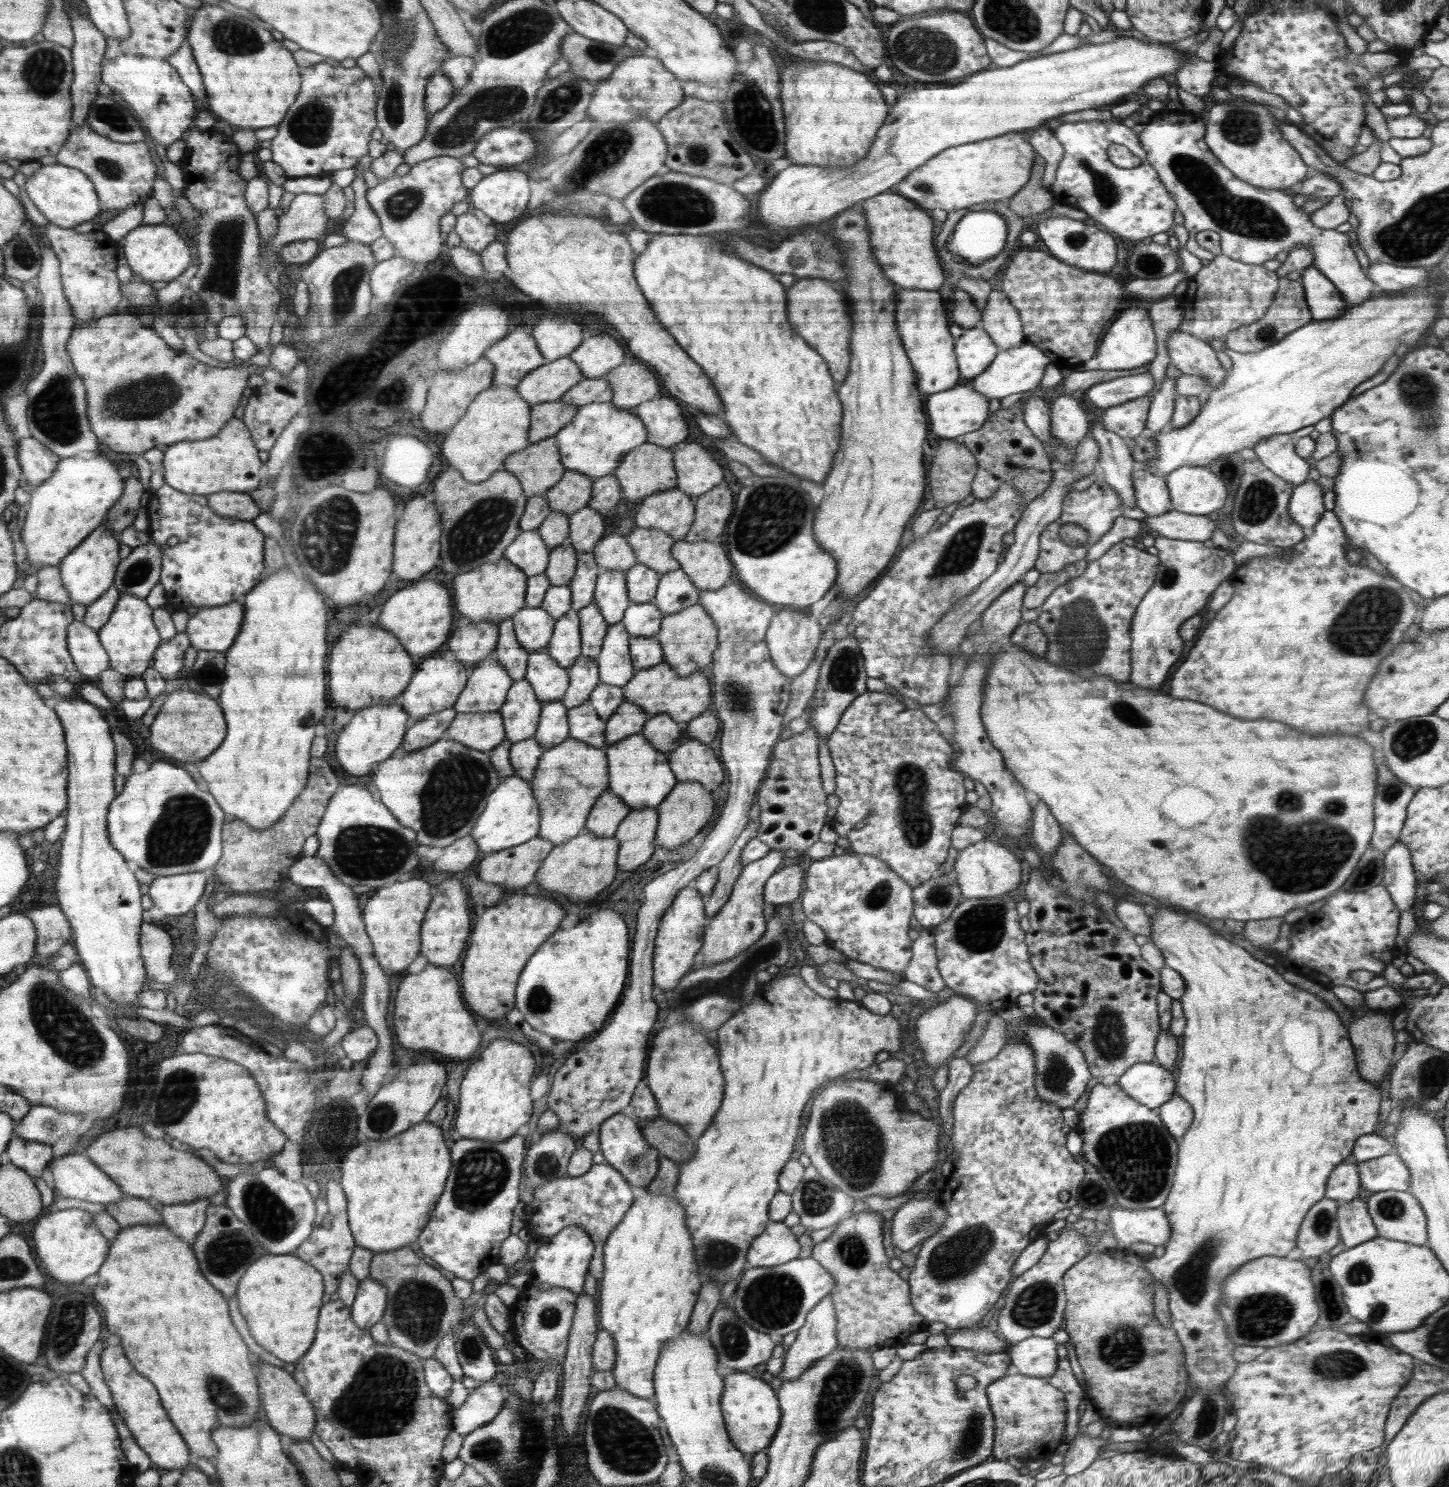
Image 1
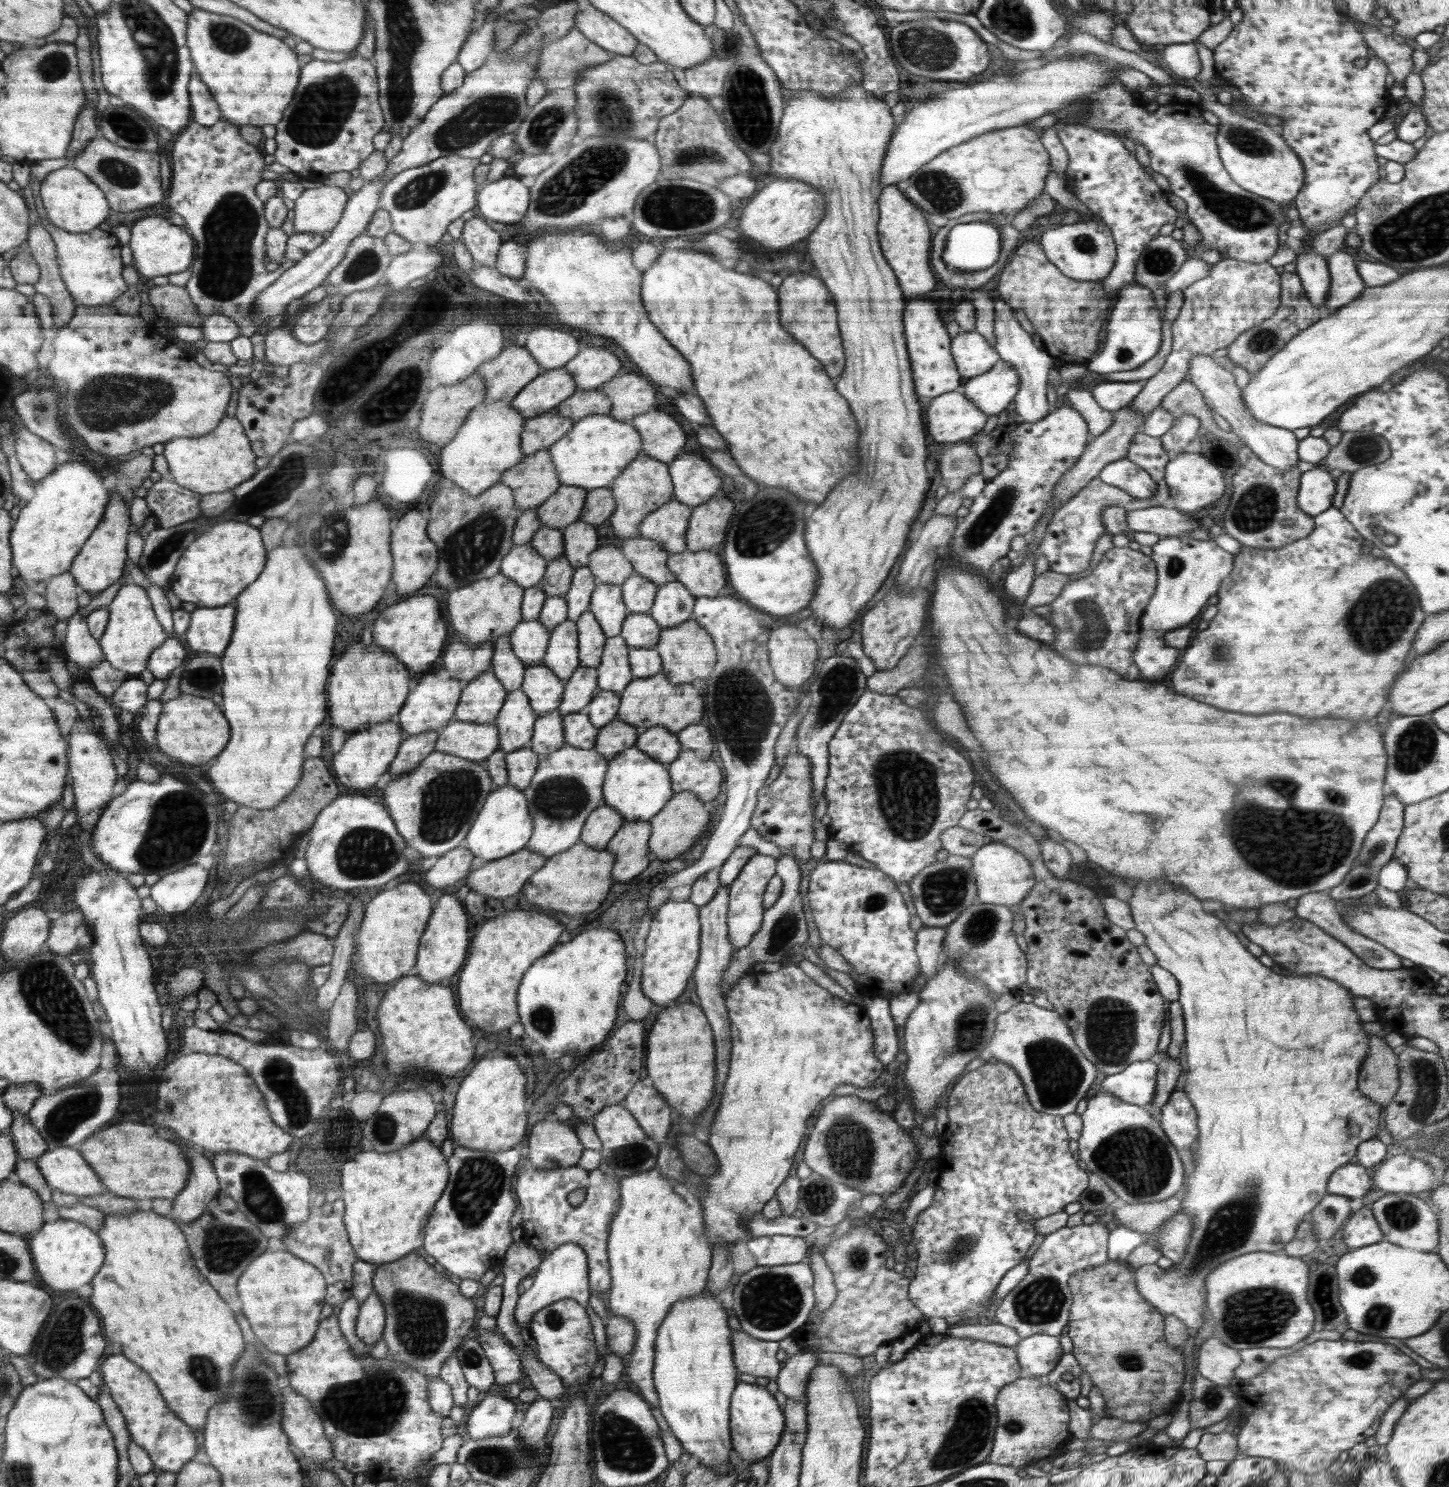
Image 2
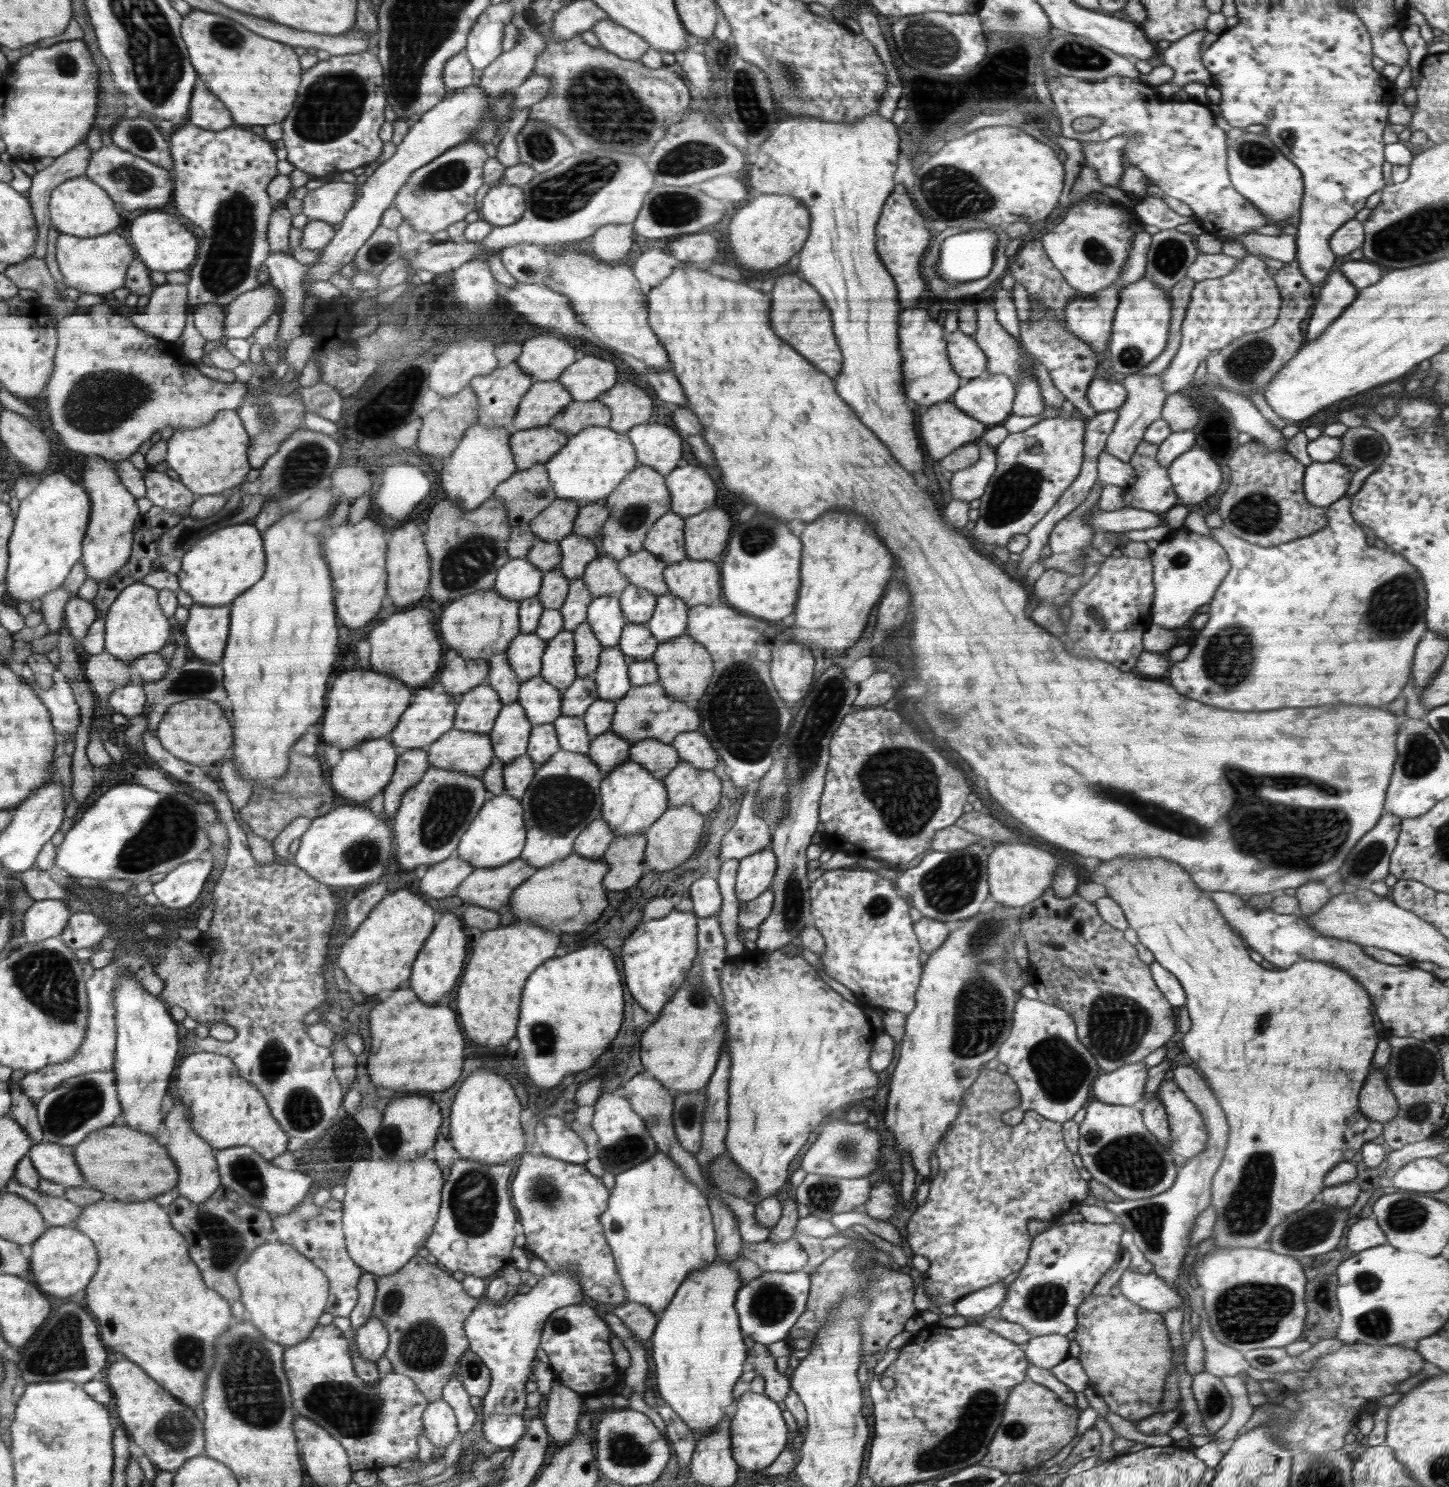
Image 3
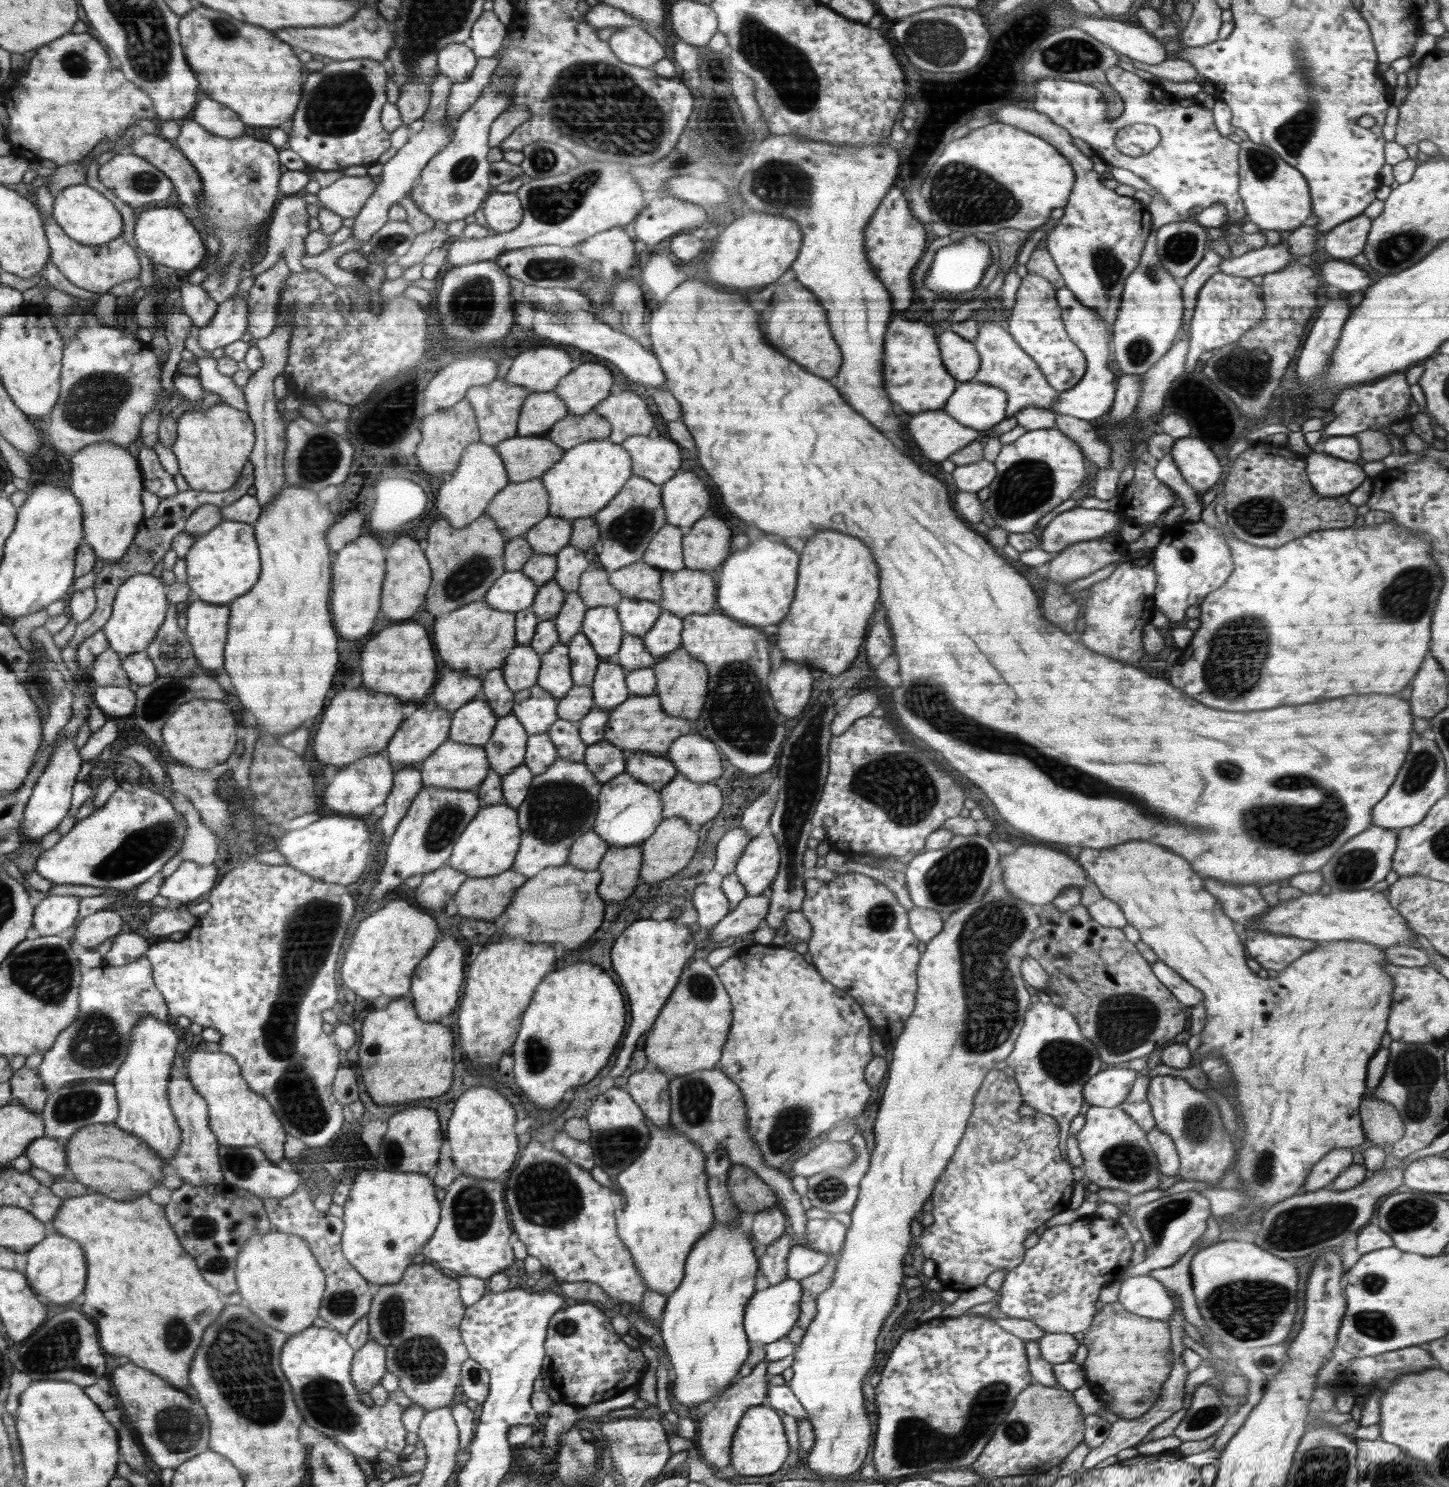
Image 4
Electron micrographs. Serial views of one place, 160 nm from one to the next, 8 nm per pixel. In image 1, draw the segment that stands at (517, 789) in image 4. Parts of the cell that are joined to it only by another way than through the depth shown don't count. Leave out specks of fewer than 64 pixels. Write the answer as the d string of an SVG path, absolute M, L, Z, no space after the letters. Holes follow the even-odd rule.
M534 737L514 743L509 750L509 759L514 769L514 775L531 781L544 751L545 749Z

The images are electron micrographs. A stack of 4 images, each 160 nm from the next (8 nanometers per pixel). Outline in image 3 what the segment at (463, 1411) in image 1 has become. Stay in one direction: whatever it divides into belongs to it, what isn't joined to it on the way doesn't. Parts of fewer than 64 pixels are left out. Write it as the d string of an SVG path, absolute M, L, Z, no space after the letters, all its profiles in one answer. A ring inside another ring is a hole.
M493 1414L484 1416L482 1422L484 1440L502 1449L513 1449L524 1437L526 1425L519 1414Z

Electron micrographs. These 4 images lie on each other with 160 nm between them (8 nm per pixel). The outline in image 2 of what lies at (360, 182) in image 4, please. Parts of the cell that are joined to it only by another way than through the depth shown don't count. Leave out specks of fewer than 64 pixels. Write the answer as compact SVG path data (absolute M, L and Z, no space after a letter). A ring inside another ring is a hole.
M324 183L315 189L305 189L295 201L294 232L334 230L346 210L349 194L349 190Z

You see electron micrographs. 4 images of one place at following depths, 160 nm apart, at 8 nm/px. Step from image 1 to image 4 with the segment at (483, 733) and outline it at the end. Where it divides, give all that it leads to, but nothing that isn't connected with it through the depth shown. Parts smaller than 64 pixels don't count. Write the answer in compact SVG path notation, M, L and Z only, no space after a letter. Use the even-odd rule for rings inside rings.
M449 738L419 767L424 786L441 786L442 788L456 788L457 790L474 791L487 775L491 767L488 764L487 751L483 746L462 744Z

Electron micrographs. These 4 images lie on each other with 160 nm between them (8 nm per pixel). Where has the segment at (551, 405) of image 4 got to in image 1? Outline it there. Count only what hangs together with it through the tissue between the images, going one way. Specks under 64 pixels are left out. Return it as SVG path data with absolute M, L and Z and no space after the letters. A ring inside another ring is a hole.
M563 356L528 372L517 389L520 397L528 401L531 407L535 407L538 404L560 400L583 379L579 364L570 360L569 356Z

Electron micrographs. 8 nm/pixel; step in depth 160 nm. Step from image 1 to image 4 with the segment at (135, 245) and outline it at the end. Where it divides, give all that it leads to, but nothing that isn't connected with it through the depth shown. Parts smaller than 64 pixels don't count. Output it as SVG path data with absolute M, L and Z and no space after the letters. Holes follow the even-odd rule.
M152 208L140 213L136 218L134 229L134 240L140 250L146 252L146 256L154 263L160 263L180 270L194 270L202 264L206 252L202 238L198 230L186 220L179 208Z

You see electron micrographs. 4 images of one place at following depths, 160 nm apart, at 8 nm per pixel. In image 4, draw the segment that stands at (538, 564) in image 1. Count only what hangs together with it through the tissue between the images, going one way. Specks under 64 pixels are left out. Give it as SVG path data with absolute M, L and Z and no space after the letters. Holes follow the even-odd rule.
M506 570L495 580L494 586L487 592L485 601L490 608L515 613L531 607L535 603L538 590L535 581L521 570Z

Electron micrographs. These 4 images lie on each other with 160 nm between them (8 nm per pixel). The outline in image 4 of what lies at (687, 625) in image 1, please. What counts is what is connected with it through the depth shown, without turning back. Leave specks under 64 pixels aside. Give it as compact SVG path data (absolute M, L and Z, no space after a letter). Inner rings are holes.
M682 646L653 664L652 670L656 677L655 694L659 696L667 714L688 720L696 720L700 716L706 703L706 686L710 686L710 674L706 674L706 667L707 664L696 660Z

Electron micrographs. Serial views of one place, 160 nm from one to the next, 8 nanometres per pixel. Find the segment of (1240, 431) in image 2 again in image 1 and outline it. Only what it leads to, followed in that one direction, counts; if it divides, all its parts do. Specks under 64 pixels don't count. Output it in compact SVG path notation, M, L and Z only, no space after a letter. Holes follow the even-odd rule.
M1175 326L1167 338L1167 349L1172 366L1183 374L1207 378L1210 390L1225 381L1227 370L1218 361L1216 351L1205 340L1178 330ZM1282 434L1260 440L1253 446L1258 456L1257 460L1264 464L1268 471L1283 478L1286 483L1293 484L1294 487L1308 479L1312 468L1311 461L1296 454L1295 440L1293 434Z

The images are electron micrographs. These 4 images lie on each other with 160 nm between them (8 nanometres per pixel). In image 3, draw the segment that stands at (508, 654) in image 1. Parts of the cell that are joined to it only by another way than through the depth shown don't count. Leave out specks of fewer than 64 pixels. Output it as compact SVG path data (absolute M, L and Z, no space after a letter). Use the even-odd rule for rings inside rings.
M495 654L488 660L490 674L485 680L499 694L503 706L517 702L521 682L517 679L514 669L508 664L507 654Z

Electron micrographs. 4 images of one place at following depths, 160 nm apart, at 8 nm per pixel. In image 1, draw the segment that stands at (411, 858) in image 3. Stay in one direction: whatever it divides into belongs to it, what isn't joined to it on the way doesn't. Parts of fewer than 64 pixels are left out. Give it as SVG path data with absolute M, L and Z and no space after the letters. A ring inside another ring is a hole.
M440 738L434 744L414 752L395 753L377 763L371 774L381 800L400 824L418 833L424 846L450 846L474 830L490 794L502 779L492 766L489 753L474 750L451 738Z

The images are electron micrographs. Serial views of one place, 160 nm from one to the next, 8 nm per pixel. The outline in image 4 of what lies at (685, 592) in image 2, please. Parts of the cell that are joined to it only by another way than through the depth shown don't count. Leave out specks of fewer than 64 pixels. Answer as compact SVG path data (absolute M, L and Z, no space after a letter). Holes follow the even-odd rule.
M662 609L654 626L642 637L646 650L655 662L681 647L682 627L682 618Z

